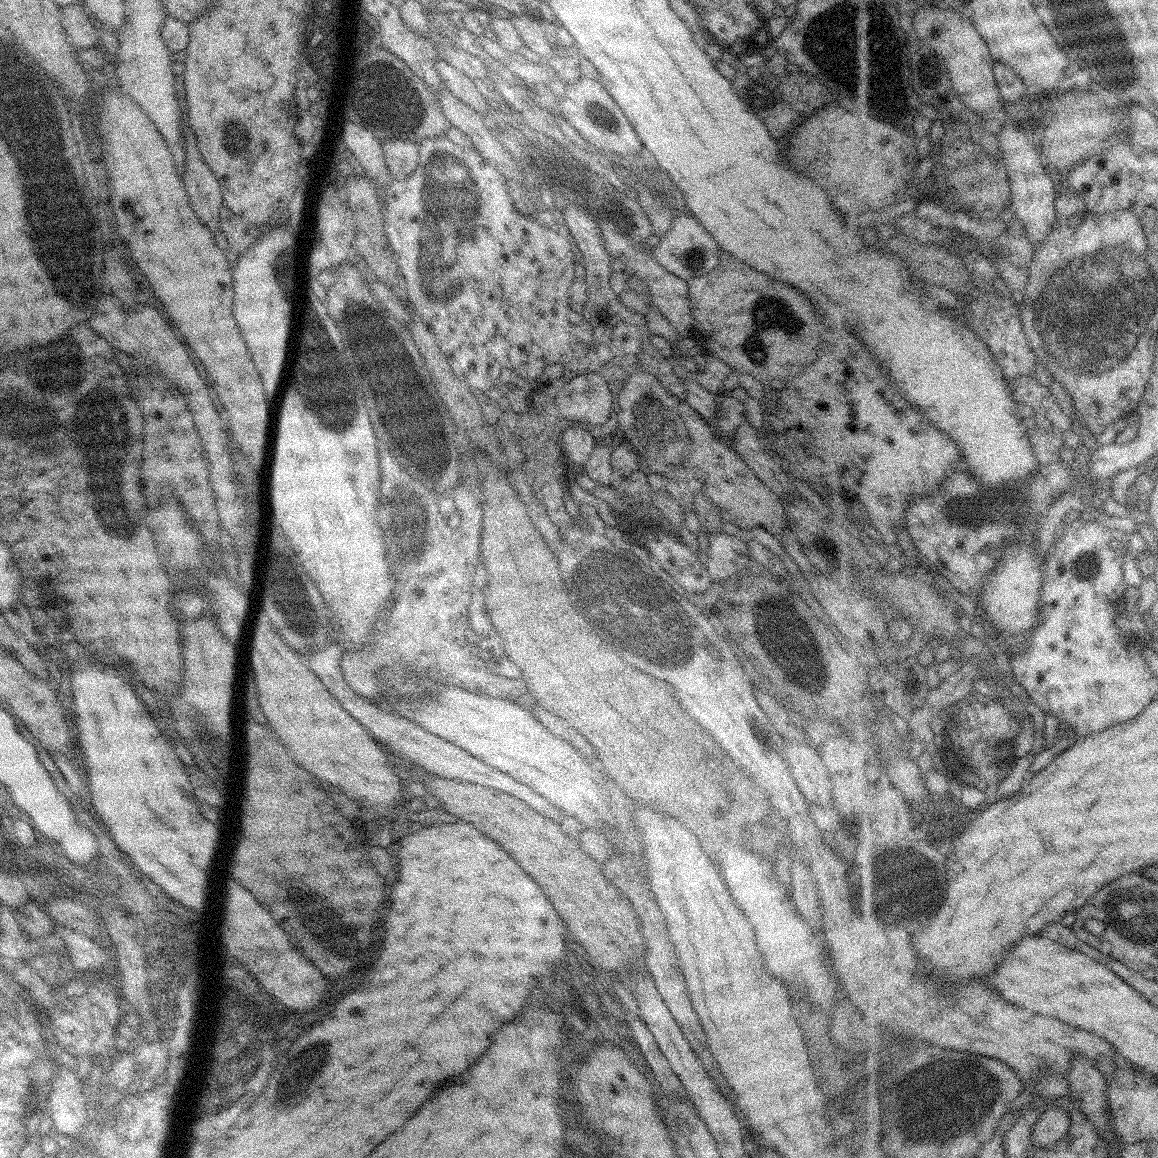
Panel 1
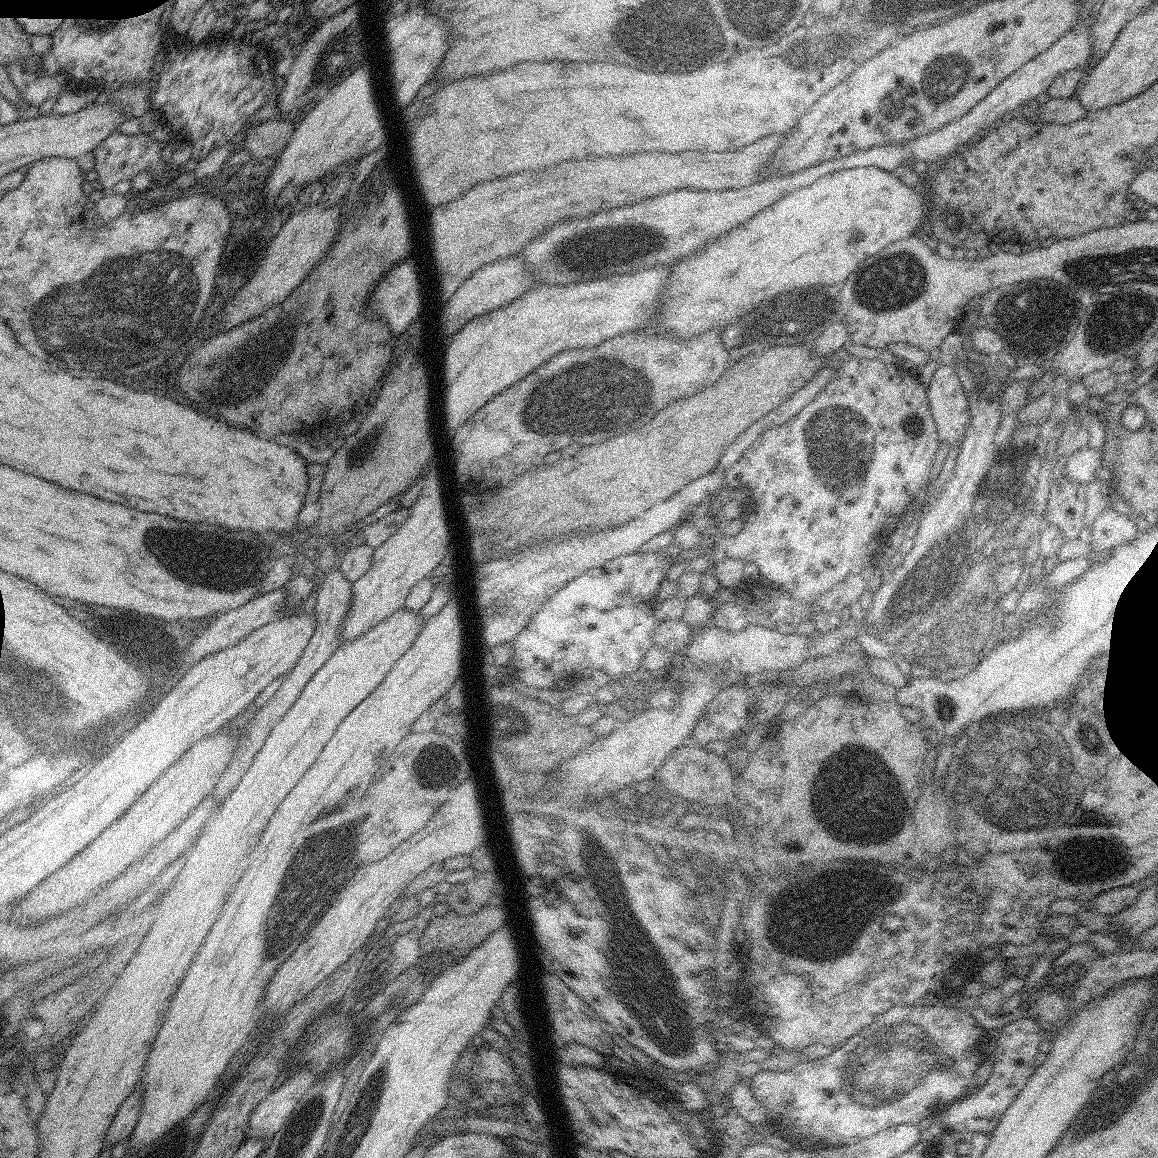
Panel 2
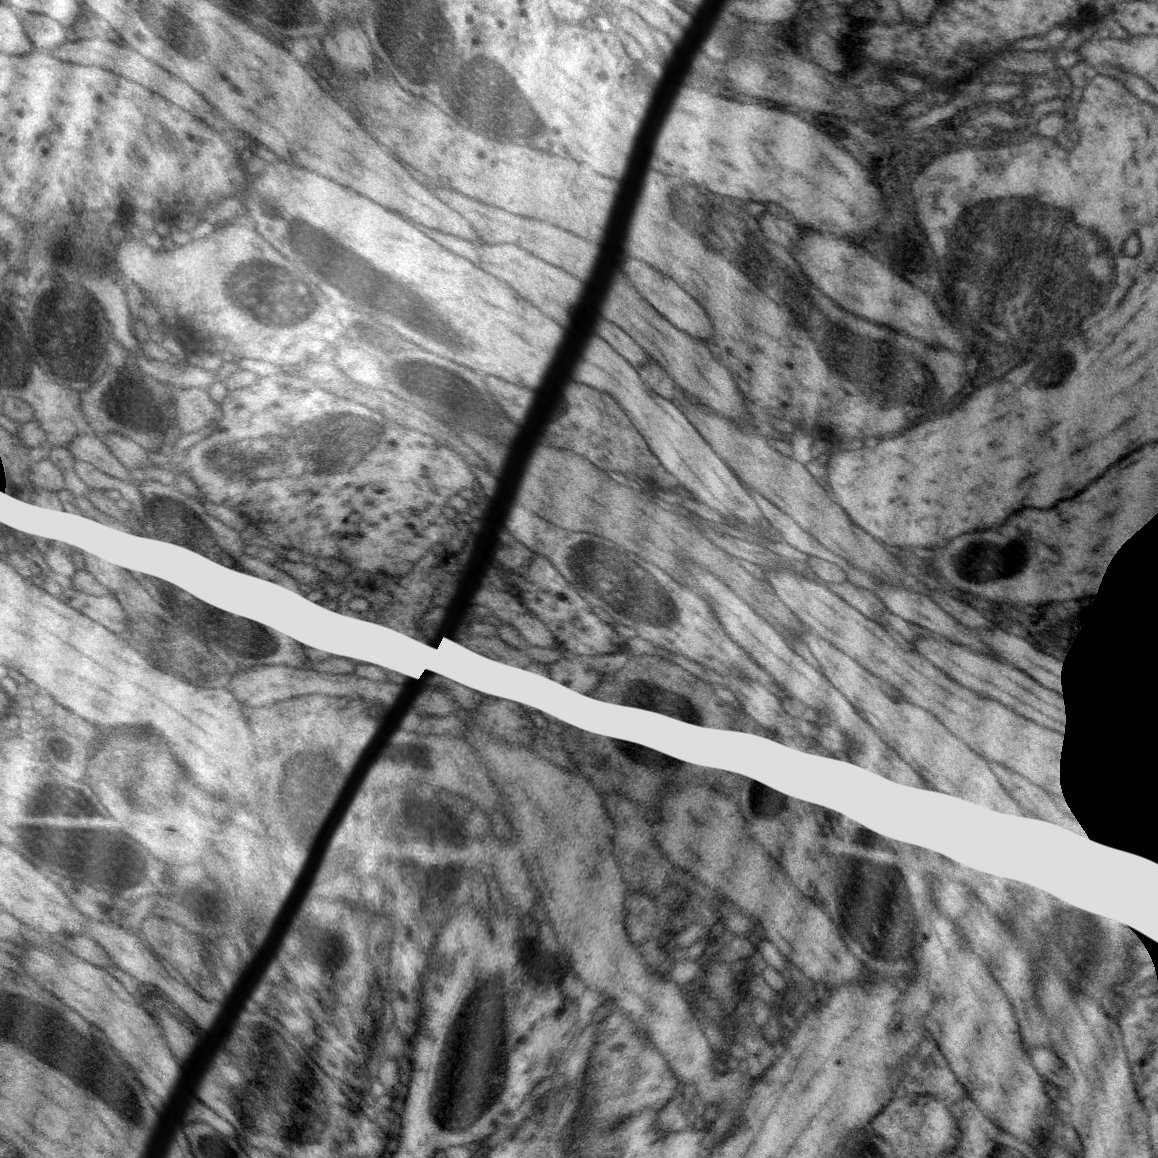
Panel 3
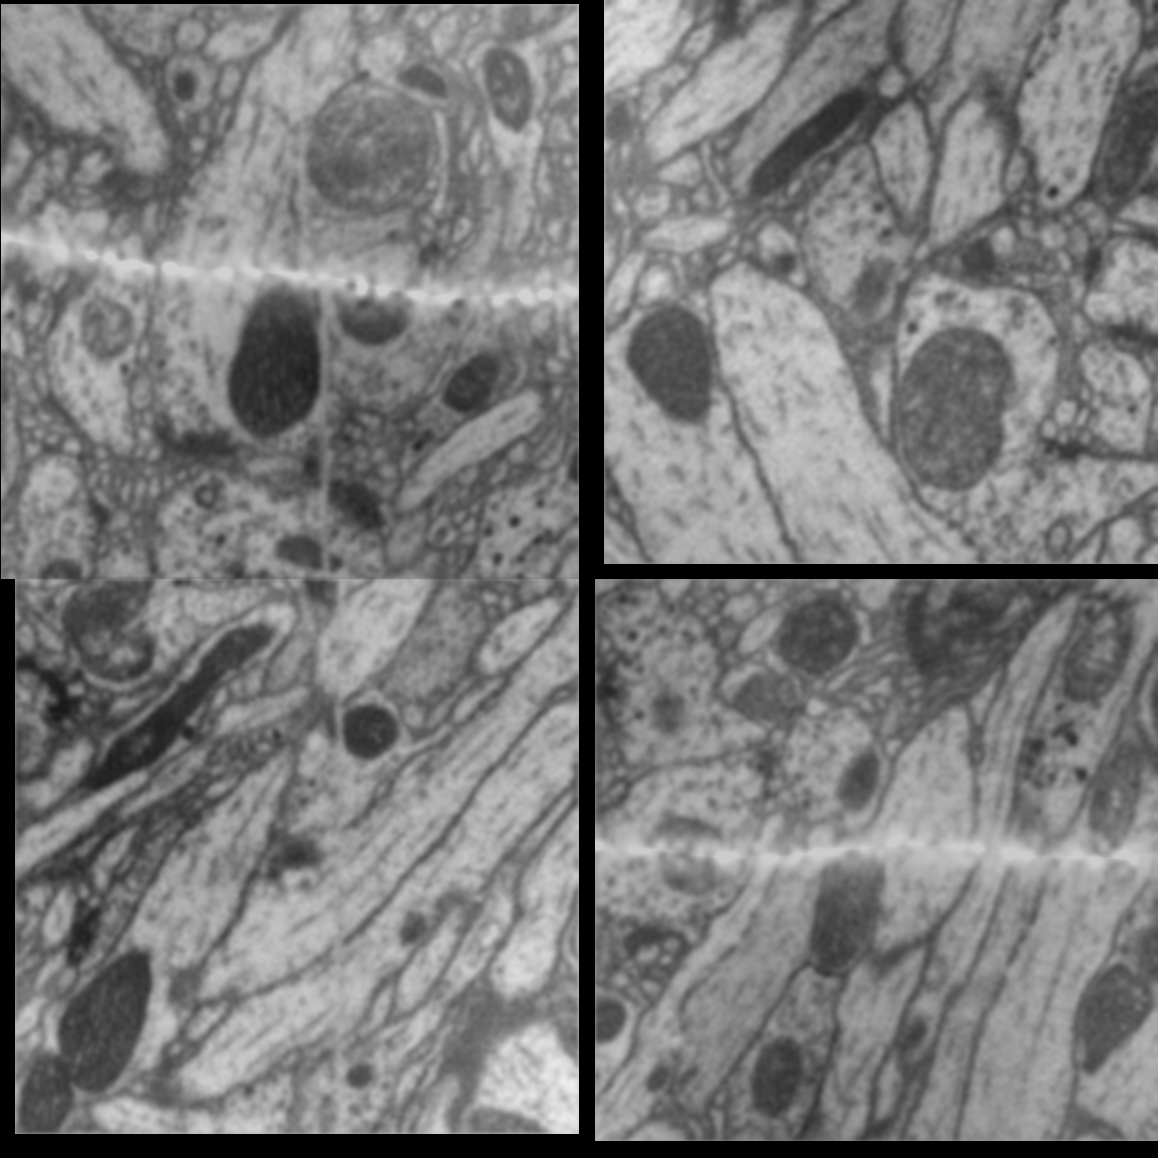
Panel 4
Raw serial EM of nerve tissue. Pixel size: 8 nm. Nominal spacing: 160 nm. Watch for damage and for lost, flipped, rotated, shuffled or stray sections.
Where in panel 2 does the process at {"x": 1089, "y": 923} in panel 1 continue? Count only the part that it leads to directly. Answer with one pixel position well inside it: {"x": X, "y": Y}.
{"x": 271, "y": 1114}

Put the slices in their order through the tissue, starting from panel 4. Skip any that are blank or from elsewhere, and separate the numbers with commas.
4, 2, 3, 1

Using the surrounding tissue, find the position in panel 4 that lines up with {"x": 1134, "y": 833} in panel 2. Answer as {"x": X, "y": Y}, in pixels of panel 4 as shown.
{"x": 297, "y": 54}

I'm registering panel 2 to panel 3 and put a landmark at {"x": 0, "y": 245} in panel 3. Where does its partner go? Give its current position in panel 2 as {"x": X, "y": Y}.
{"x": 1104, "y": 269}

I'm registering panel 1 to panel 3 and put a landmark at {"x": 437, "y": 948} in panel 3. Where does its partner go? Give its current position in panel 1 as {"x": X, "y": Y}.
{"x": 894, "y": 462}

